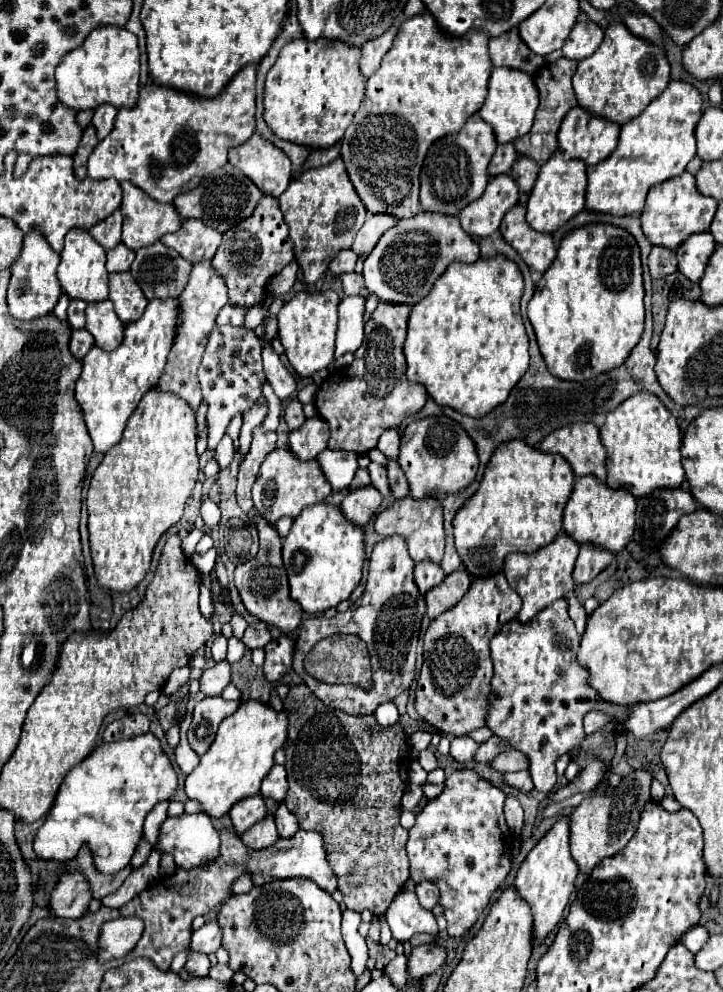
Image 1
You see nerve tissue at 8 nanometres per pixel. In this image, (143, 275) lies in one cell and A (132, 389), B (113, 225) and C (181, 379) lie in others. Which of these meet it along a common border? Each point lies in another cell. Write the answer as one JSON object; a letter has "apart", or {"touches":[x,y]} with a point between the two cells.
{"A":{"touches":[162,299]},"B":"apart","C":{"touches":[187,282]}}

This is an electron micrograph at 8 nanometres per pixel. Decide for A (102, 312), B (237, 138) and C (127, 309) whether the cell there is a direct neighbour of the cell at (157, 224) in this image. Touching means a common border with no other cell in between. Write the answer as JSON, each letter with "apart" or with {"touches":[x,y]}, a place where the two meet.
{"A":"apart","B":{"touches":[145,193]},"C":"apart"}

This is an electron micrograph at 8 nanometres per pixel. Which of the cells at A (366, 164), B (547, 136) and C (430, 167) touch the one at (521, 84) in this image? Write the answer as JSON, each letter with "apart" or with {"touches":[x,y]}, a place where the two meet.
{"A":{"touches":[487,90]},"B":{"touches":[535,111]},"C":{"touches":[489,126]}}

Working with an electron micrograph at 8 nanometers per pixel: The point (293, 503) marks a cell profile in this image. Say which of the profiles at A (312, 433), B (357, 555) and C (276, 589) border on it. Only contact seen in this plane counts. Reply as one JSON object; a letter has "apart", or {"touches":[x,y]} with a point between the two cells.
{"A":{"touches":[299,459]},"B":{"touches":[307,507]},"C":{"touches":[263,516]}}

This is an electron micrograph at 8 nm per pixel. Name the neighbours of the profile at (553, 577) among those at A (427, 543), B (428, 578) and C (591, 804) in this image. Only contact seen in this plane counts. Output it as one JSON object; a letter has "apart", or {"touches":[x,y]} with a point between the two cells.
{"A":"apart","B":"apart","C":"apart"}

